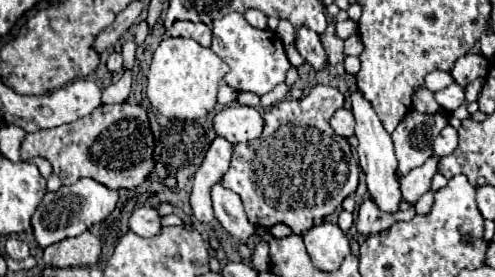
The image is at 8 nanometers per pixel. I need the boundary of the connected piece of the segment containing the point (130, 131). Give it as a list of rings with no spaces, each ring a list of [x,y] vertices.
[[[118,103],[100,105],[88,117],[68,125],[28,133],[20,155],[24,161],[46,157],[64,185],[72,185],[82,177],[90,177],[110,189],[134,189],[148,179],[148,173],[152,173],[152,149],[154,137],[148,125],[146,109],[132,103]]]

